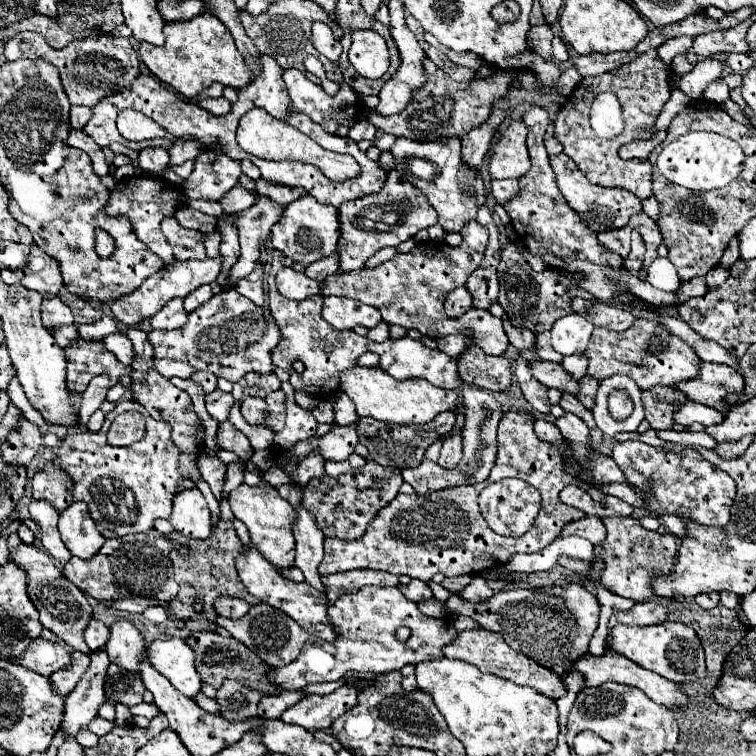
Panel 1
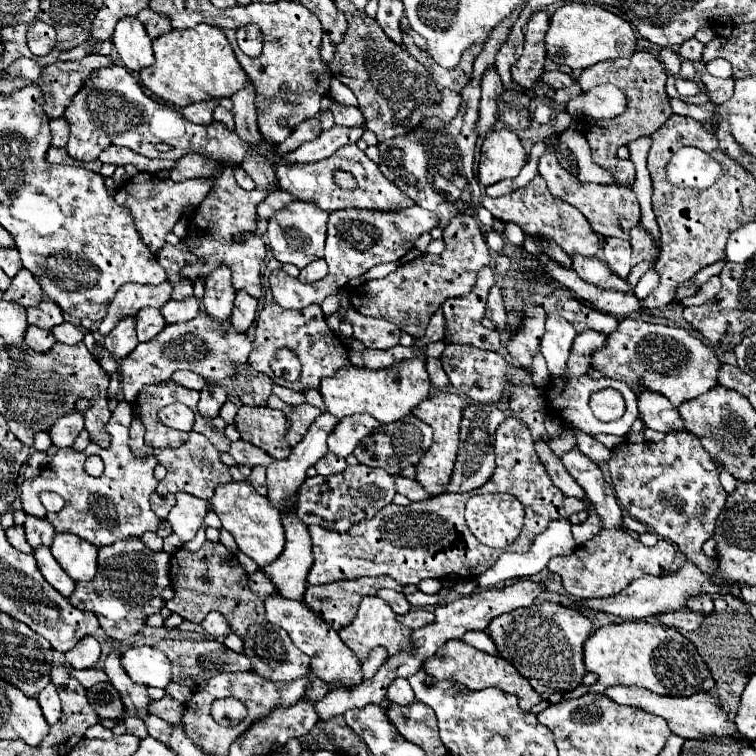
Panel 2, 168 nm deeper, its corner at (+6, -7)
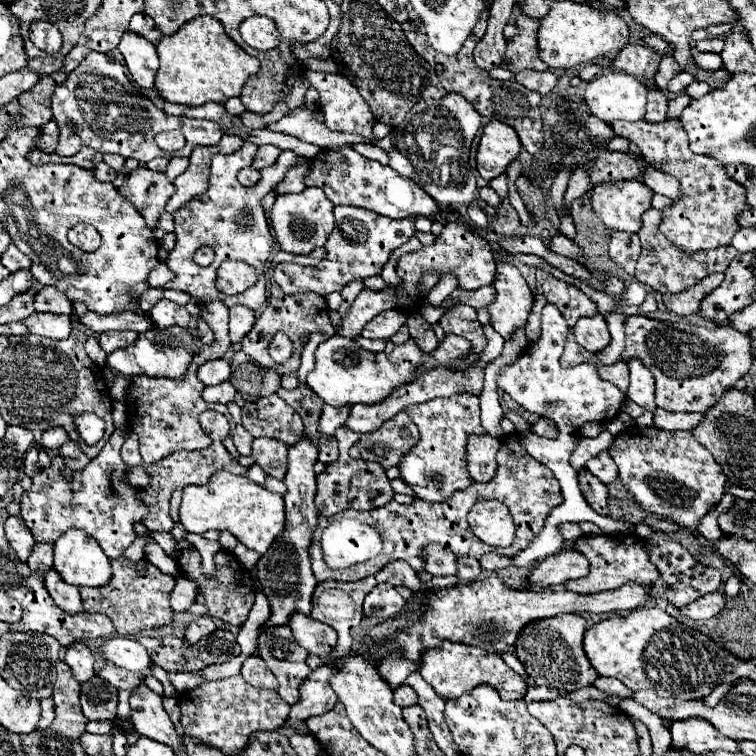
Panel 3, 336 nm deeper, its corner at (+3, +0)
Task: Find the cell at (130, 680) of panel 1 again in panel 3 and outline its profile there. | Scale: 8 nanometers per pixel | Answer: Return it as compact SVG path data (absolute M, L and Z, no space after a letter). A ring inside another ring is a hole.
M94 675L92 679L82 683L80 693L82 713L88 719L114 719L116 717L116 705L118 705L118 689L112 687L108 681Z

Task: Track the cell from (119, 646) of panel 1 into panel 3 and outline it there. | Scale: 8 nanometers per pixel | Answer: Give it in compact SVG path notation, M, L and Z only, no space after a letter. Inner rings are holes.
M146 685L136 687L130 693L130 707L132 707L132 725L140 735L166 743L172 749L180 745L174 723L170 721L168 713L162 707L162 695L150 691Z

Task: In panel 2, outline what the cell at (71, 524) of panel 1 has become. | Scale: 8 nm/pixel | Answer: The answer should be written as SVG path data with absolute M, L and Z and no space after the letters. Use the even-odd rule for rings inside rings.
M57 534L51 554L73 582L89 582L97 574L97 548L75 534Z

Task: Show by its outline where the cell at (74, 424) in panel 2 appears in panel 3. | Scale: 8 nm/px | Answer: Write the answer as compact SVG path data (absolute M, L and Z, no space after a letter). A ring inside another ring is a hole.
M52 427L52 431L44 431L40 447L44 449L58 449L68 441L68 431L64 431L64 427Z

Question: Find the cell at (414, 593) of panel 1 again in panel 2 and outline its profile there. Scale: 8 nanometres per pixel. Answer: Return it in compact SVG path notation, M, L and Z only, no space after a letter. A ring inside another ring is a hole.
M383 588L383 590L377 592L377 596L379 596L381 600L385 600L385 602L393 608L395 614L407 614L407 612L411 610L411 606L409 606L405 594L397 594L395 590L387 590L387 588Z

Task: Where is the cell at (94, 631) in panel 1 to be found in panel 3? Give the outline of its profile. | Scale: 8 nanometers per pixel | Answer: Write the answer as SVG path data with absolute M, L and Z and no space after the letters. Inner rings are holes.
M74 643L72 647L68 647L66 655L64 655L64 661L72 667L74 677L80 683L88 681L94 675L94 669L92 669L94 653L92 653L92 649L86 643Z

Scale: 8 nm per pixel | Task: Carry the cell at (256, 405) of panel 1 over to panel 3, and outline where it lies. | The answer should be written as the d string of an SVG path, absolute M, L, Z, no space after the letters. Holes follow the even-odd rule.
M276 393L262 397L242 407L242 425L252 437L280 439L286 445L296 445L302 435L302 419Z

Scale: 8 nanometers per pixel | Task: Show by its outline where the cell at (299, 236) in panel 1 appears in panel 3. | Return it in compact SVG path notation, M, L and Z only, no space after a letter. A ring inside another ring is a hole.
M306 187L302 193L276 195L276 203L270 211L270 221L280 247L292 255L308 255L316 247L324 247L328 235L334 229L332 209L332 201L318 187Z

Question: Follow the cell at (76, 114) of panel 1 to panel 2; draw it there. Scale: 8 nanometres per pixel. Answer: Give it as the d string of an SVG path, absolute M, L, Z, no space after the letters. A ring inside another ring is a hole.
M57 118L57 120L51 120L49 122L49 128L51 128L51 146L57 146L57 148L63 148L67 138L69 138L69 124L65 122L65 118Z

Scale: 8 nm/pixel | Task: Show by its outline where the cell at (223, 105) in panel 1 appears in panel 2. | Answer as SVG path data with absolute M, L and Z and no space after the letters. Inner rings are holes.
M209 100L209 102L189 104L189 106L181 108L180 113L183 114L183 118L193 124L209 124L213 120L213 108L215 108L215 102Z

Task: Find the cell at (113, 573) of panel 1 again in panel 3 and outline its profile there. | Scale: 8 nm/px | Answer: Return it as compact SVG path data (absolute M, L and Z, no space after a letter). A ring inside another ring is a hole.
M126 559L110 561L112 565L112 579L104 587L80 587L82 605L88 613L104 613L112 619L118 635L132 635L152 627L162 627L172 621L174 613L170 609L170 591L174 589L176 581L168 575L162 575L156 565L142 559L138 563Z

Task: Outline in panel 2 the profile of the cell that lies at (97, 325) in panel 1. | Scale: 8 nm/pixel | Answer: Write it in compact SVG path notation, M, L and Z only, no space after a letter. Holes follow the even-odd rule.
M63 322L63 324L55 326L55 328L51 330L51 334L53 334L55 340L61 342L61 344L77 344L77 342L83 340L83 332L81 332L75 324L71 324L71 322Z

